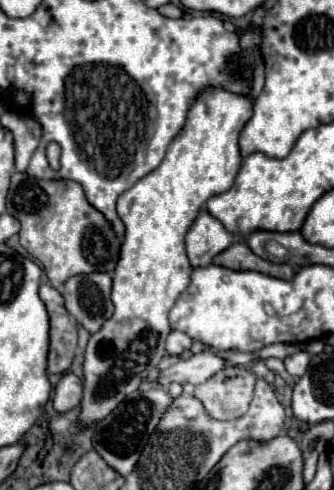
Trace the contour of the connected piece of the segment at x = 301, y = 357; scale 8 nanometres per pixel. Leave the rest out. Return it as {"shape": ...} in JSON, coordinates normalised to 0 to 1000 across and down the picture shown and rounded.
{"shape":[[[904,714],[904,718],[886,718],[886,722],[862,727],[862,731],[850,731],[856,759],[862,759],[868,767],[880,767],[880,771],[898,771],[898,767],[916,759],[922,739],[928,739],[928,722],[910,718],[910,714]]]}

